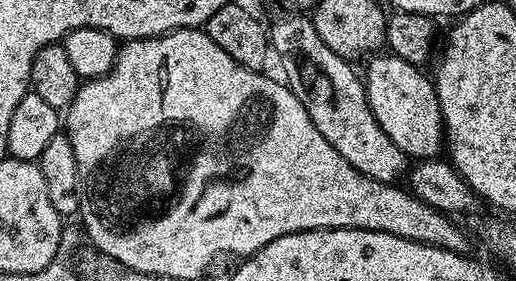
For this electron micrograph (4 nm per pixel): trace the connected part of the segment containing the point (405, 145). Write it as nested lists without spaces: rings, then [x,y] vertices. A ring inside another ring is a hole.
[[[392,53],[374,54],[366,63],[369,63],[365,67],[365,73],[363,71],[366,99],[370,103],[375,120],[379,123],[379,128],[387,133],[391,141],[410,160],[438,158],[443,151],[445,124],[441,122],[441,106],[437,100],[437,89],[433,86],[432,78],[428,74],[425,76],[420,66],[411,64]]]

